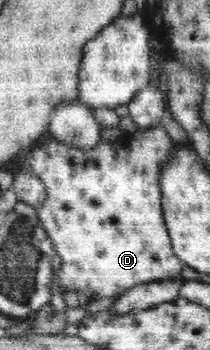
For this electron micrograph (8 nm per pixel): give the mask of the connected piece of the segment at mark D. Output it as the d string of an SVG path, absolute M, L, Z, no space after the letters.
M163 126L137 131L137 141L133 141L131 147L105 141L97 143L93 149L79 149L69 146L66 141L46 141L41 147L31 150L22 165L23 170L39 176L47 188L45 201L36 211L39 212L41 228L51 238L63 263L55 272L49 303L56 312L64 315L67 312L61 296L65 291L83 291L89 301L94 301L125 295L141 283L181 277L184 264L172 248L164 222L159 183L160 173L170 158L174 143Z

